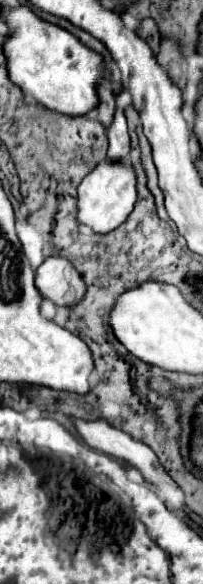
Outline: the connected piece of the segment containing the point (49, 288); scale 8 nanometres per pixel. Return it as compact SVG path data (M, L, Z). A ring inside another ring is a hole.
M47 257L35 275L37 289L55 305L73 305L85 295L85 283L65 257Z

